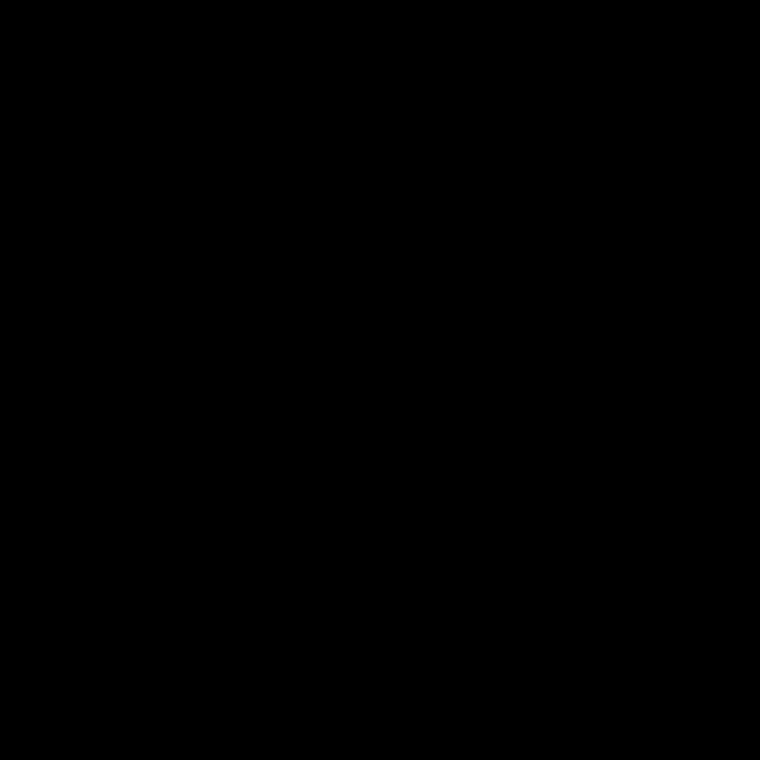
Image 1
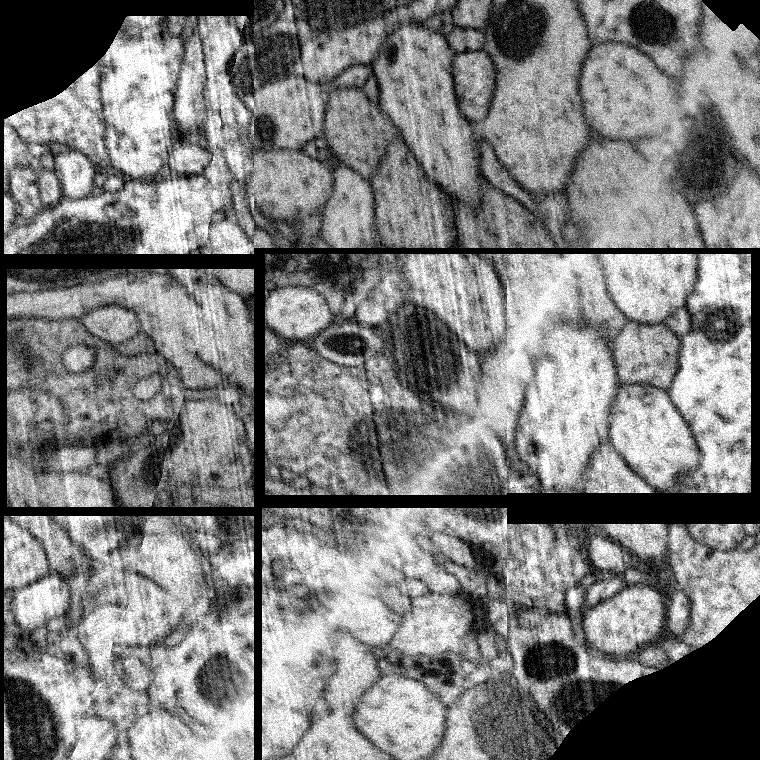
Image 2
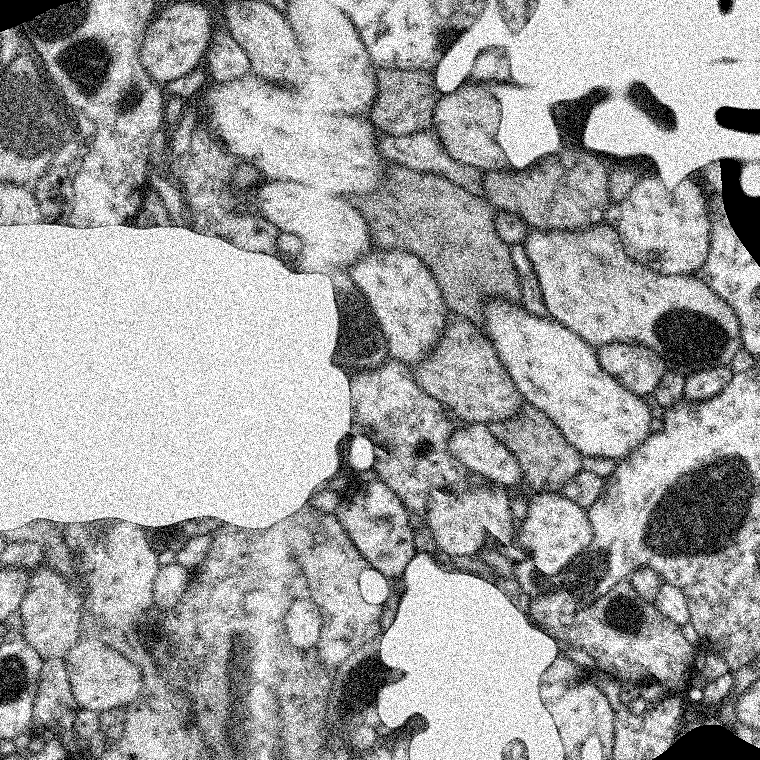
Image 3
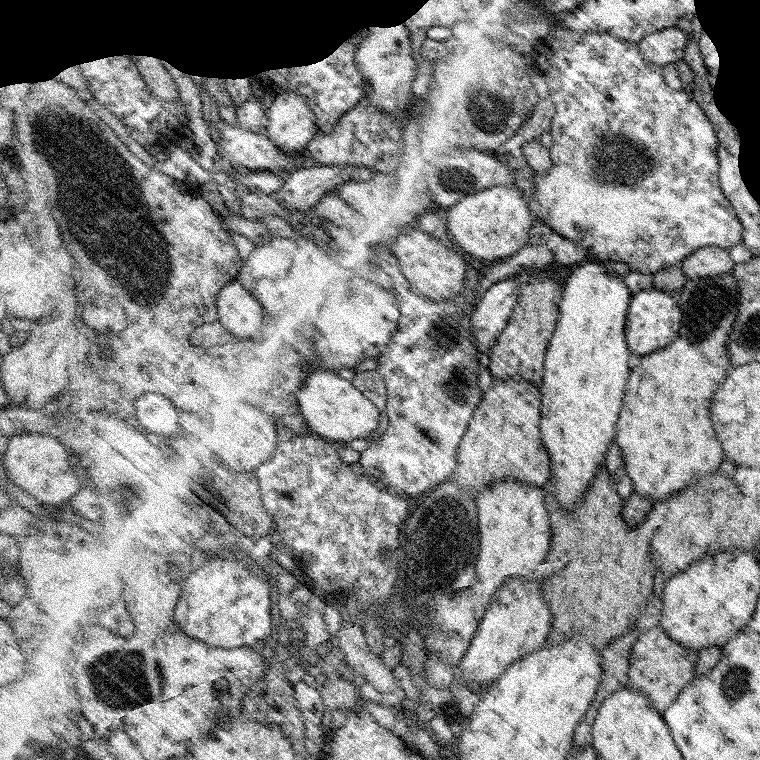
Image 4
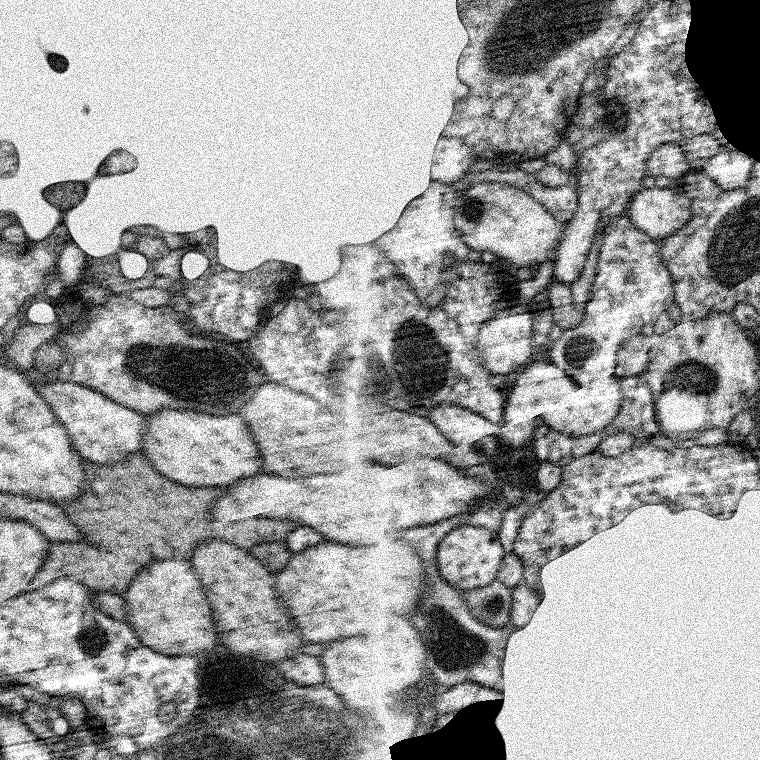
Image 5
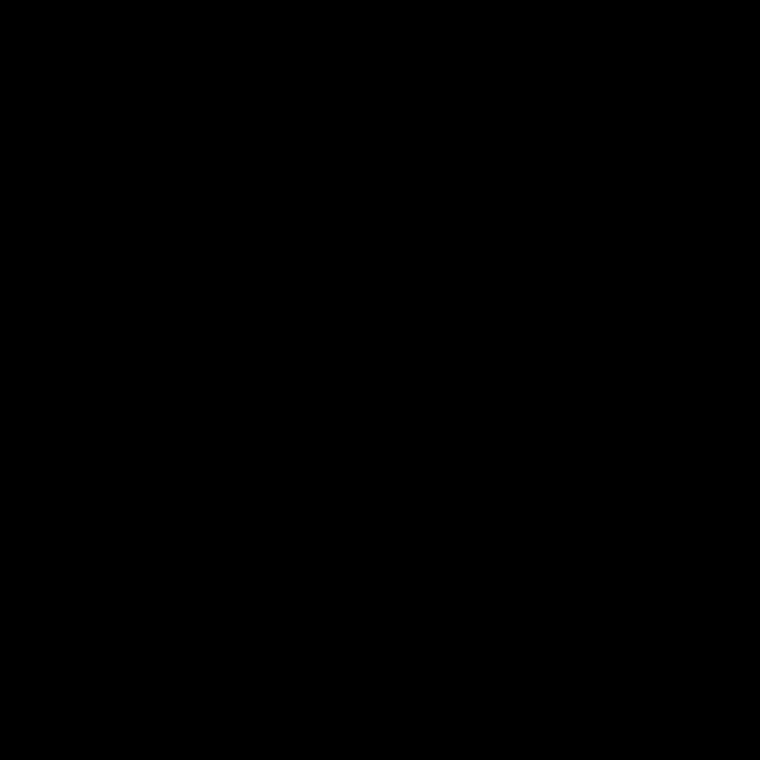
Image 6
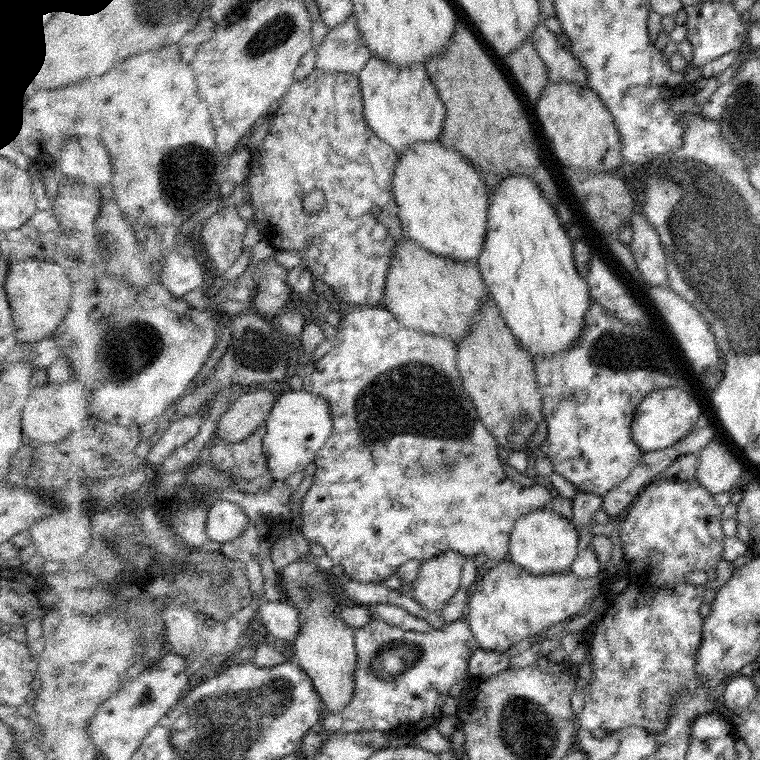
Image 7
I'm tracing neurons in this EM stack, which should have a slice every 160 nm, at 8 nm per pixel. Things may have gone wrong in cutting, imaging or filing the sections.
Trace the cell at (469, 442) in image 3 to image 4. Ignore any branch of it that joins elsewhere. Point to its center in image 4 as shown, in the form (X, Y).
(488, 321)

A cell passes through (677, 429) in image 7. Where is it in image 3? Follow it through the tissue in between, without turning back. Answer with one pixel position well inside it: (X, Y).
(638, 369)

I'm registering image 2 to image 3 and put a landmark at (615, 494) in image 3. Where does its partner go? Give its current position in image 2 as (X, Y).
(353, 55)

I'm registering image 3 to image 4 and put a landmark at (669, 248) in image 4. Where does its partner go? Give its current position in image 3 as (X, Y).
(690, 409)

